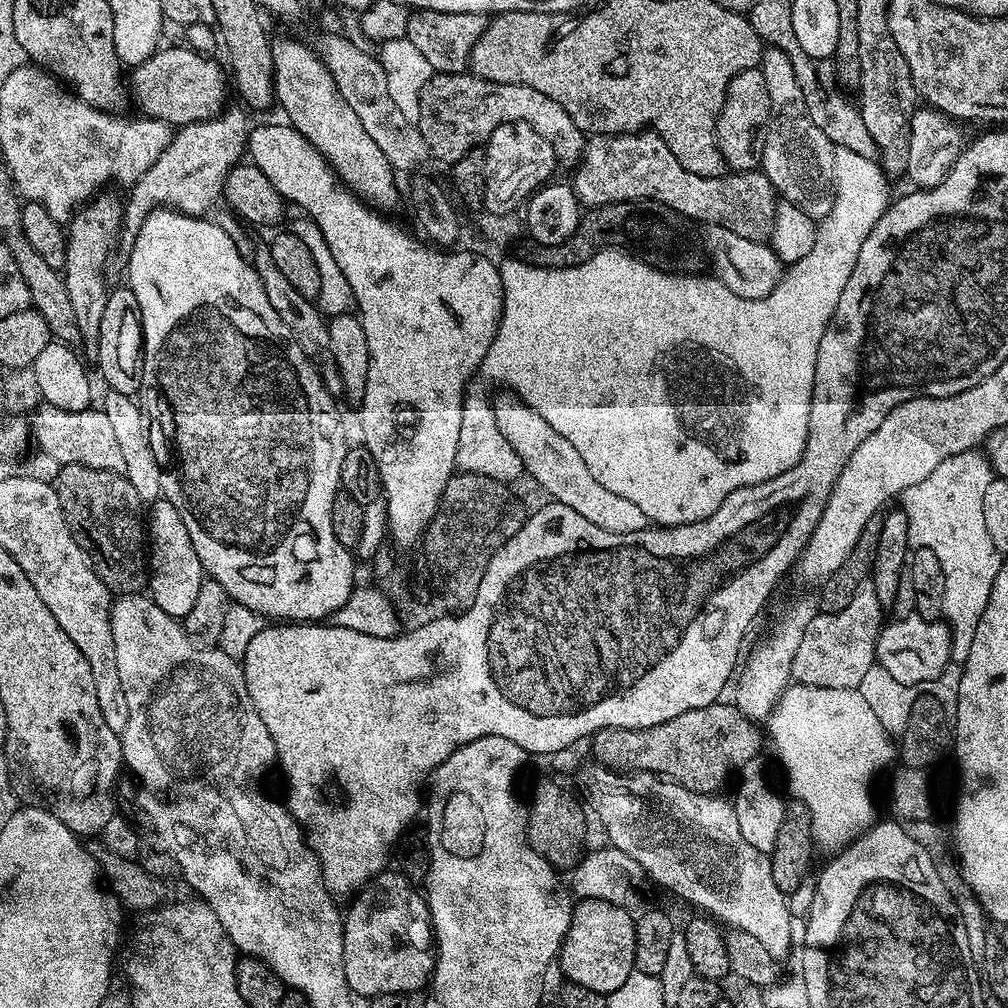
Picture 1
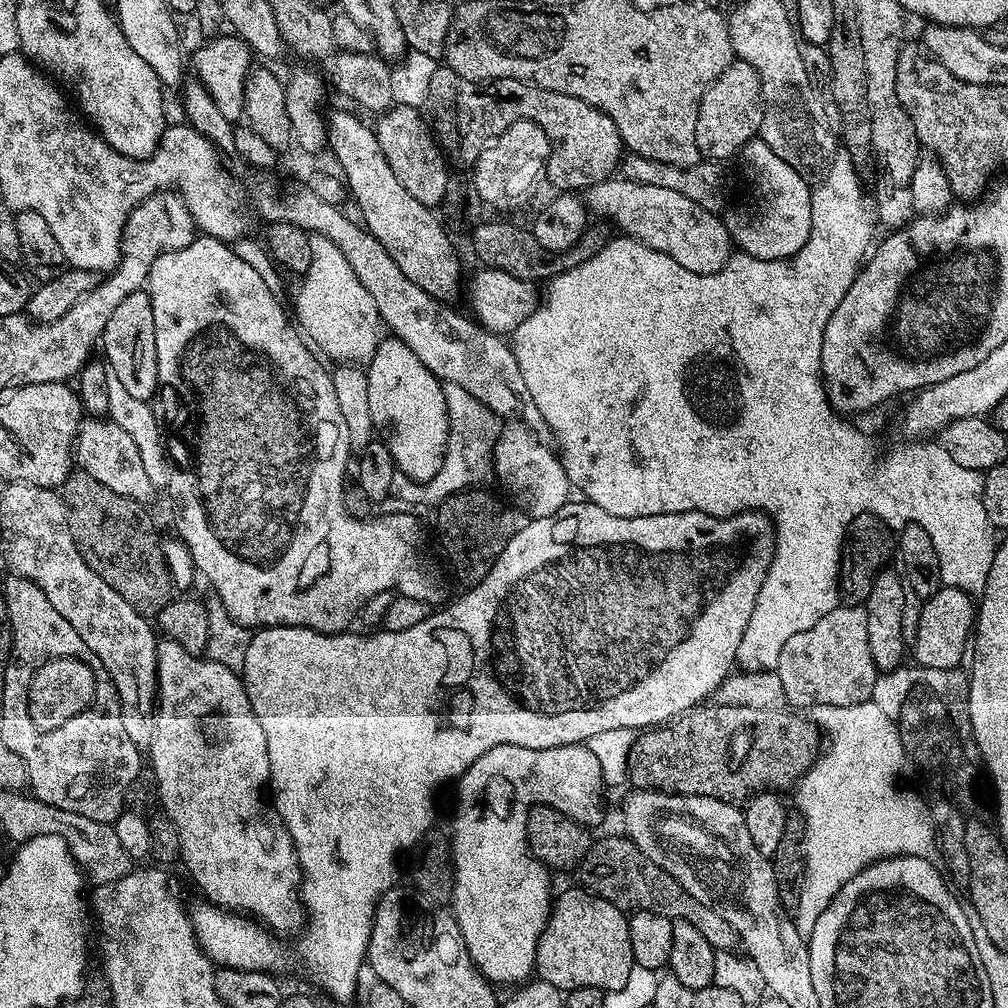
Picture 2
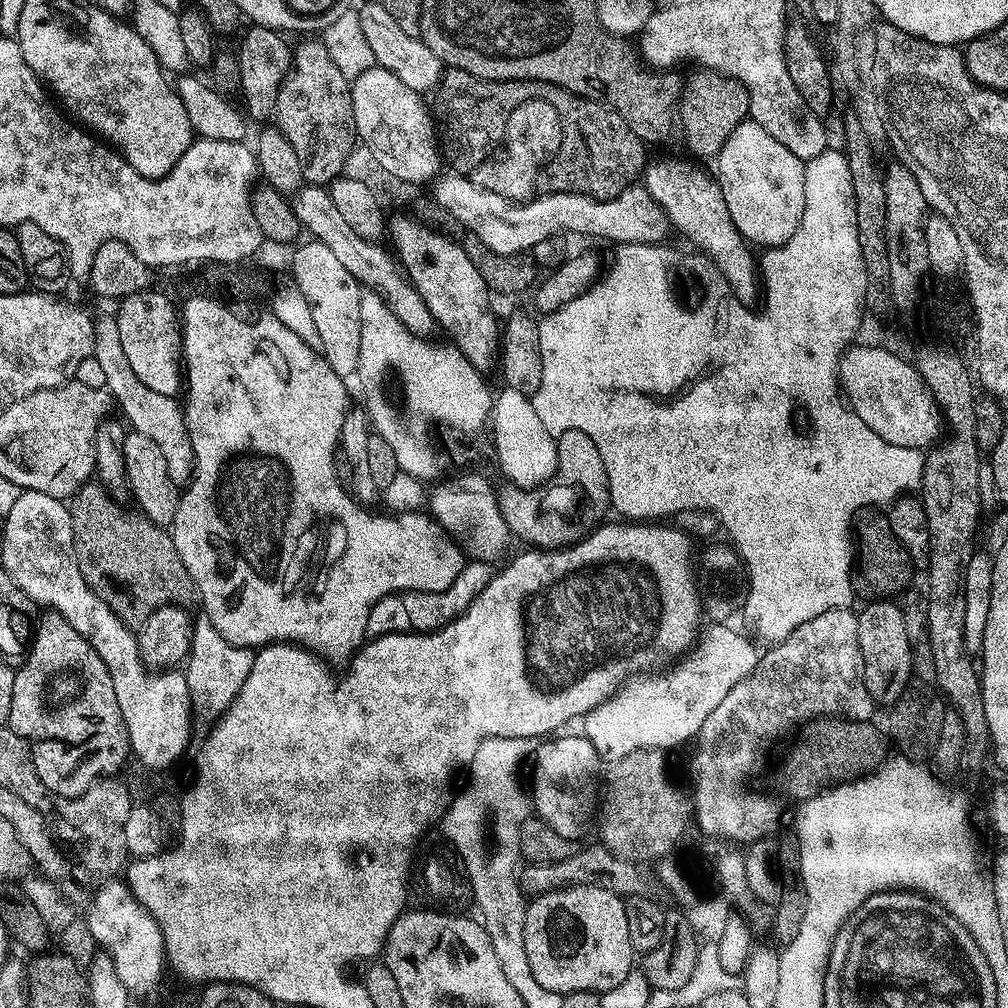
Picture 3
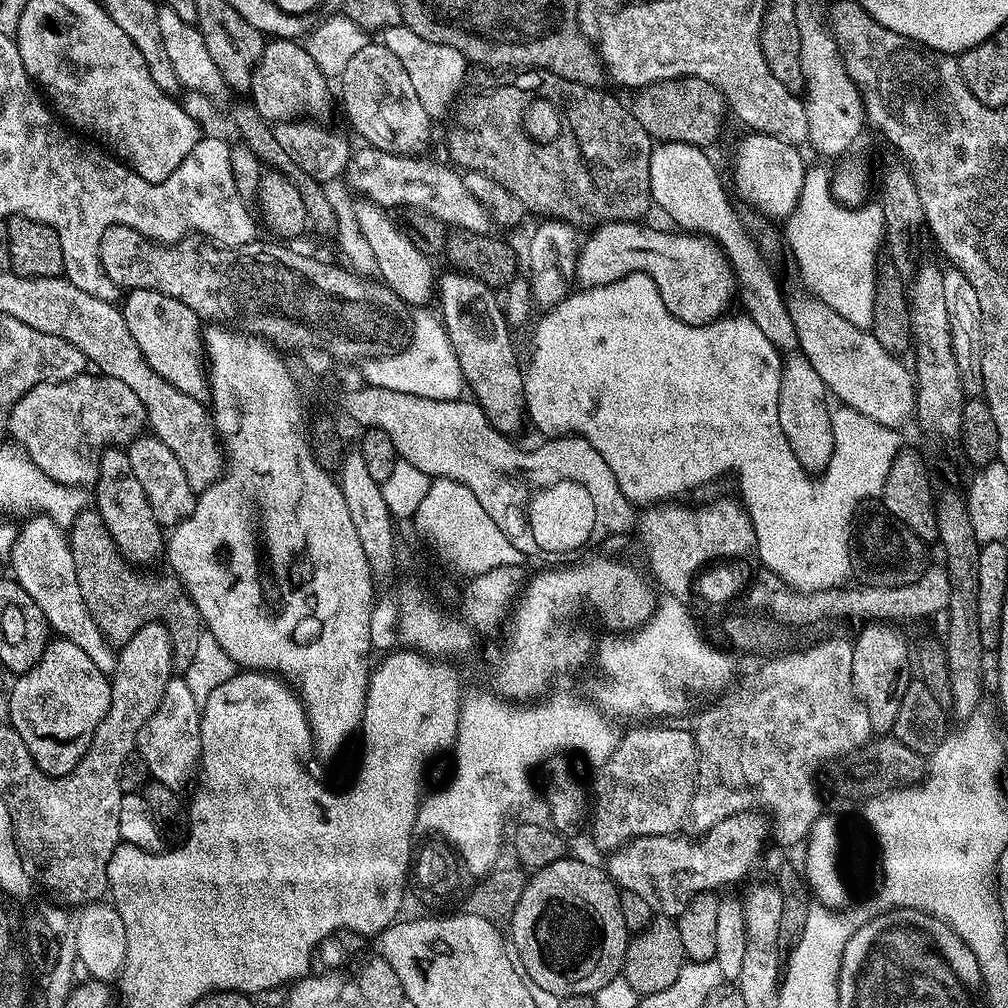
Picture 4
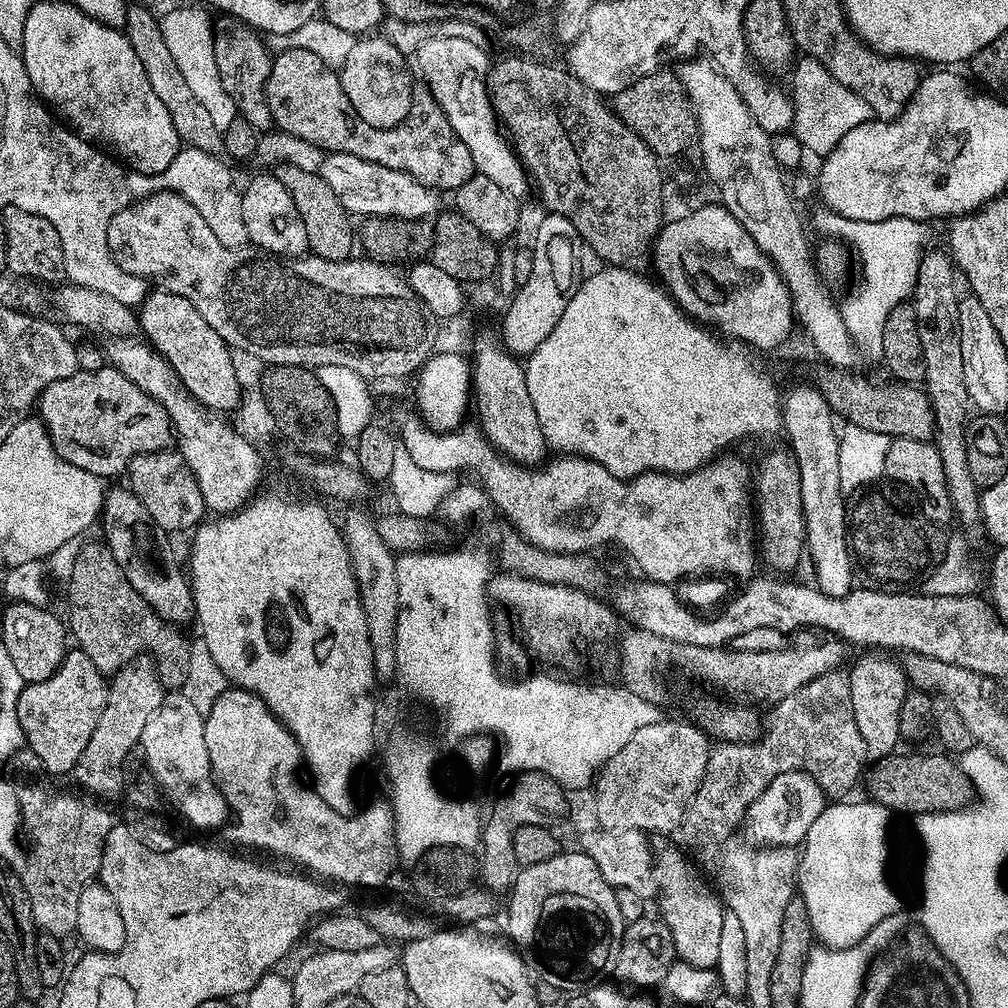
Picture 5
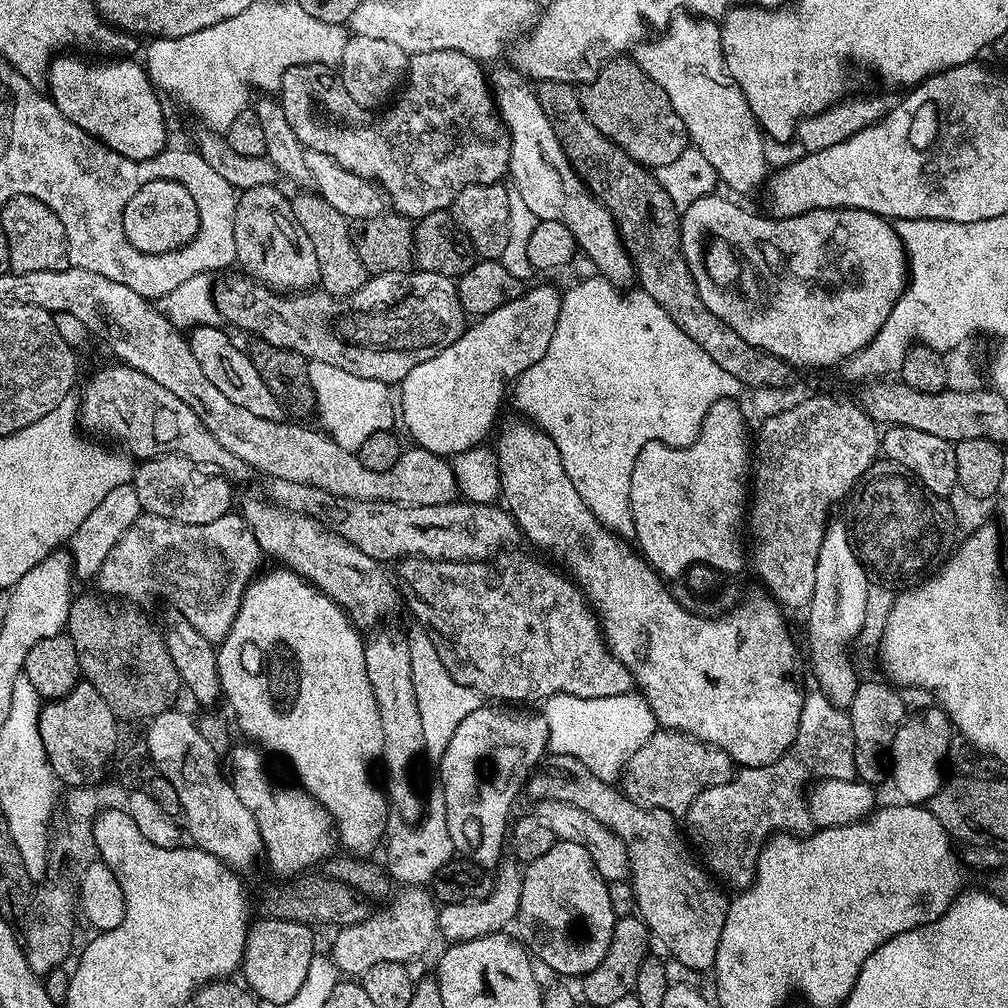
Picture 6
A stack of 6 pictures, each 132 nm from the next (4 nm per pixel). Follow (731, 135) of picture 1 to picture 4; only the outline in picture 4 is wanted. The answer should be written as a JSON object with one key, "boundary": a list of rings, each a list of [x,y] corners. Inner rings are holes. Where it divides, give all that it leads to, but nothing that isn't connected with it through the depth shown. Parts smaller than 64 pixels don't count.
{"boundary":[[[679,76],[673,80],[659,80],[656,84],[648,84],[645,88],[639,89],[635,93],[636,101],[631,101],[630,107],[634,118],[638,118],[638,122],[642,122],[642,130],[646,130],[648,135],[652,137],[653,141],[656,142],[682,142],[683,144],[689,144],[695,148],[707,149],[708,144],[712,144],[720,136],[720,131],[724,128],[724,112],[726,116],[726,101],[724,95],[722,95],[717,88],[714,87],[710,82],[706,82],[702,78],[694,78],[693,76]]]}

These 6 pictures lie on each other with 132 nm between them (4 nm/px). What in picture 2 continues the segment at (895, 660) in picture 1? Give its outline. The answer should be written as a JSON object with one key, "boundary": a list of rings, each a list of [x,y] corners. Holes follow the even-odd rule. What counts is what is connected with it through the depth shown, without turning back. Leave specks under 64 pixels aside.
{"boundary":[[[941,586],[930,599],[923,601],[921,618],[918,619],[918,636],[910,645],[911,655],[912,652],[916,655],[915,663],[922,668],[944,671],[961,667],[965,663],[966,653],[974,636],[976,609],[973,597],[961,588]]]}

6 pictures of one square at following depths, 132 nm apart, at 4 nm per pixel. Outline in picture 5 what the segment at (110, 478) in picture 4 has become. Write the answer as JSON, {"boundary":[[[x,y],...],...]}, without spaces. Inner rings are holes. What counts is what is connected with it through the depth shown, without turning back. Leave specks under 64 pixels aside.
{"boundary":[[[109,487],[104,494],[102,524],[104,520],[105,537],[103,536],[103,539],[114,554],[114,562],[118,562],[118,566],[122,566],[122,574],[126,574],[130,586],[134,586],[134,590],[138,590],[138,594],[142,594],[142,598],[146,598],[146,602],[160,615],[160,619],[165,624],[185,626],[184,624],[193,623],[196,620],[196,602],[192,597],[192,585],[181,561],[179,564],[175,554],[168,549],[169,533],[162,531],[154,522],[154,518],[150,518],[146,506],[142,506],[140,499],[132,493],[131,487],[123,487]]]}

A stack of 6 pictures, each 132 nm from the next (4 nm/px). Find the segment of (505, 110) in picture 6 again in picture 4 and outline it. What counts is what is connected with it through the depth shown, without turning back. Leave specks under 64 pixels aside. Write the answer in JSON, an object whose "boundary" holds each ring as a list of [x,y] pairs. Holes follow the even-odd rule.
{"boundary":[[[403,23],[383,29],[382,43],[386,46],[386,50],[390,50],[390,54],[394,54],[394,58],[398,58],[398,62],[402,62],[402,70],[410,74],[410,82],[418,93],[418,102],[422,102],[426,114],[439,118],[444,111],[447,113],[450,102],[455,101],[462,88],[456,79],[463,74],[464,68],[466,69],[464,56],[458,54],[458,50],[454,50],[452,46],[442,46],[426,42],[426,38],[418,38],[418,34],[405,28]]]}

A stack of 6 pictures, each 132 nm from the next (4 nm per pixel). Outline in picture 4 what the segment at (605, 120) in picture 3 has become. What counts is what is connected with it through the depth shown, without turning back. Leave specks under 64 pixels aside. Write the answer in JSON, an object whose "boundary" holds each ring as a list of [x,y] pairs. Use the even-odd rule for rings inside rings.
{"boundary":[[[532,70],[527,73],[528,80],[520,80],[517,84],[488,84],[485,88],[472,88],[461,91],[454,101],[454,111],[451,113],[452,125],[448,128],[448,156],[457,169],[464,172],[481,172],[484,176],[488,176],[494,182],[498,182],[498,186],[506,186],[506,190],[510,190],[510,194],[514,194],[514,198],[518,198],[518,202],[522,202],[522,206],[529,213],[537,212],[540,218],[553,218],[563,220],[573,226],[581,226],[580,224],[588,224],[587,226],[599,226],[608,223],[609,220],[631,220],[640,222],[645,219],[648,208],[653,207],[652,191],[650,190],[650,154],[654,147],[654,141],[648,135],[646,130],[642,130],[642,122],[638,122],[638,118],[634,118],[631,107],[627,103],[623,104],[620,100],[615,100],[610,93],[604,92],[603,87],[591,88],[585,84],[578,82],[570,82],[558,78],[554,74]],[[537,97],[548,100],[556,109],[560,111],[560,119],[562,121],[562,135],[555,146],[545,146],[531,139],[527,132],[524,131],[524,110],[525,107],[532,103]]]}

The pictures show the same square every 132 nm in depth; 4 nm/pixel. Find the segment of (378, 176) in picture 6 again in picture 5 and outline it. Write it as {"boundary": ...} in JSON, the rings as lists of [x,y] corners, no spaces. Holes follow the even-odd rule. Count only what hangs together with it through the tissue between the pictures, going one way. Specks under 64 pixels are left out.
{"boundary":[[[285,47],[284,52],[276,52],[272,61],[270,78],[266,82],[266,98],[270,106],[273,125],[280,132],[288,132],[303,140],[309,140],[325,153],[345,152],[358,158],[366,158],[366,162],[378,162],[378,166],[390,166],[390,170],[409,172],[420,184],[437,190],[455,190],[461,188],[476,172],[476,163],[466,148],[454,134],[444,111],[432,97],[427,87],[420,86],[412,93],[412,105],[408,117],[394,128],[375,128],[369,124],[358,127],[356,111],[348,104],[346,94],[340,85],[340,78],[335,68],[329,68],[318,54],[310,54],[310,50]]]}

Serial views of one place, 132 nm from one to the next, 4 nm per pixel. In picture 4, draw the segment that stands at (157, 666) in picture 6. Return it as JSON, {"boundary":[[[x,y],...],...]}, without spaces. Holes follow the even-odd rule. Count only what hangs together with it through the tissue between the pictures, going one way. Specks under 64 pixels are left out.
{"boundary":[[[85,506],[78,514],[78,518],[74,518],[74,522],[67,529],[66,535],[74,558],[74,570],[78,574],[78,586],[82,590],[84,605],[86,610],[90,610],[96,625],[104,631],[105,637],[113,645],[122,646],[127,640],[134,638],[134,634],[138,634],[138,630],[142,630],[142,626],[153,622],[163,622],[172,635],[172,663],[175,671],[180,674],[187,673],[190,662],[194,662],[194,654],[198,651],[202,619],[198,606],[188,597],[184,583],[168,570],[144,572],[148,570],[137,566],[127,556],[124,556],[110,530],[106,528],[102,514],[96,511],[95,507]]]}

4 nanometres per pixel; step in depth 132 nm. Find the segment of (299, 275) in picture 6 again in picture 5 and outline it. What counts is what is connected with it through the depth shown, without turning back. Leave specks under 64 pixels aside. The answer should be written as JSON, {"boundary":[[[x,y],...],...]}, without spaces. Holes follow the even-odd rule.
{"boundary":[[[274,174],[256,176],[248,185],[243,185],[240,201],[242,202],[242,222],[246,222],[248,244],[260,249],[261,252],[277,258],[295,258],[308,252],[306,226],[302,226],[302,218],[294,206],[294,198],[290,198],[290,190],[278,182]]]}

